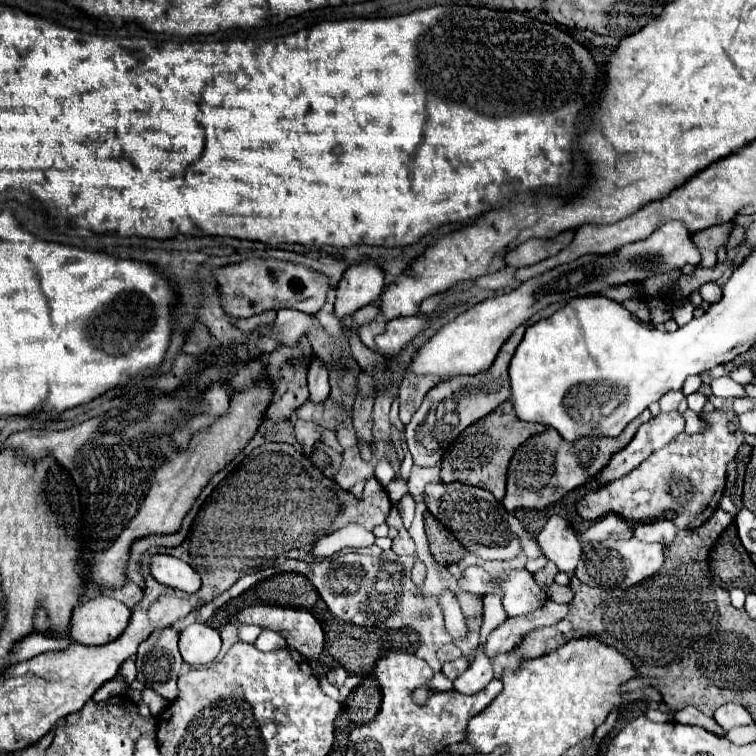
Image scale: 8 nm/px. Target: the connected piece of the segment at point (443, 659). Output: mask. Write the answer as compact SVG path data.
M446 643L438 649L438 661L440 663L448 663L448 661L454 661L458 657L462 657L462 651L454 643Z

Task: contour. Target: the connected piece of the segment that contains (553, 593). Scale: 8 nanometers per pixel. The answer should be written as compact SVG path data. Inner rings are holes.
M550 585L548 587L548 597L556 603L568 603L572 599L570 587L560 587L560 585Z

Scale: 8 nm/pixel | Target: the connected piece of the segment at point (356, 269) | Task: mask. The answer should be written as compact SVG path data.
M360 263L350 267L340 279L334 313L338 319L374 303L384 291L384 273L374 263Z

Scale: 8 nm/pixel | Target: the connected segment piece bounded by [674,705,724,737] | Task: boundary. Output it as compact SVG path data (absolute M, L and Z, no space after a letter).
M688 705L688 707L684 707L684 709L680 709L680 711L676 711L674 713L674 721L678 721L678 723L686 723L686 725L698 725L698 727L704 727L704 729L708 729L710 733L716 733L716 735L724 735L724 729L712 719L712 717L708 717L708 715L704 715L698 707L694 707L694 705Z

